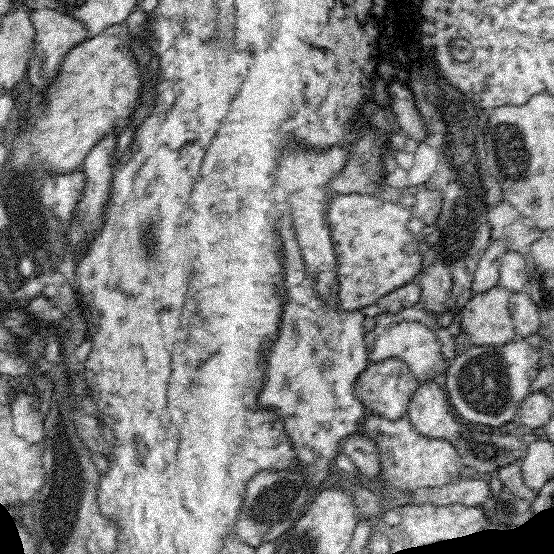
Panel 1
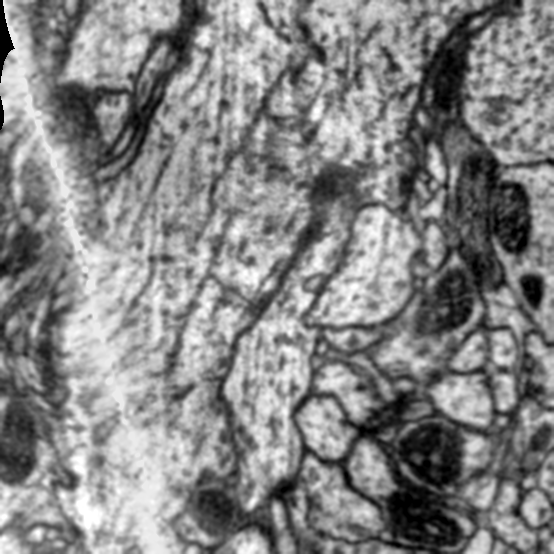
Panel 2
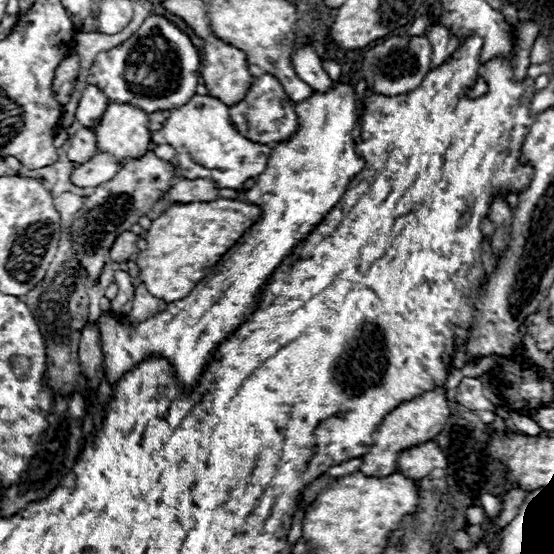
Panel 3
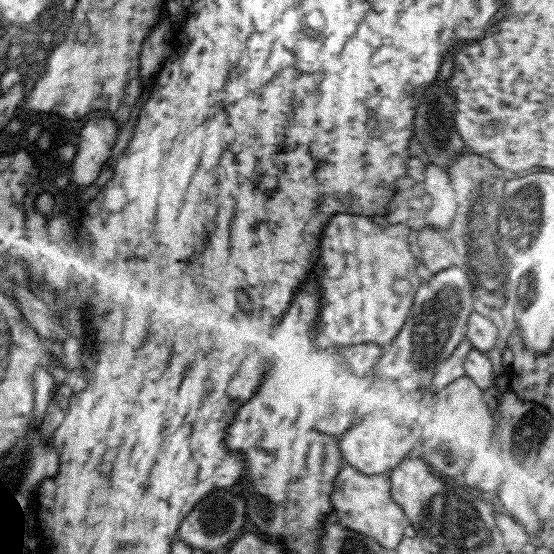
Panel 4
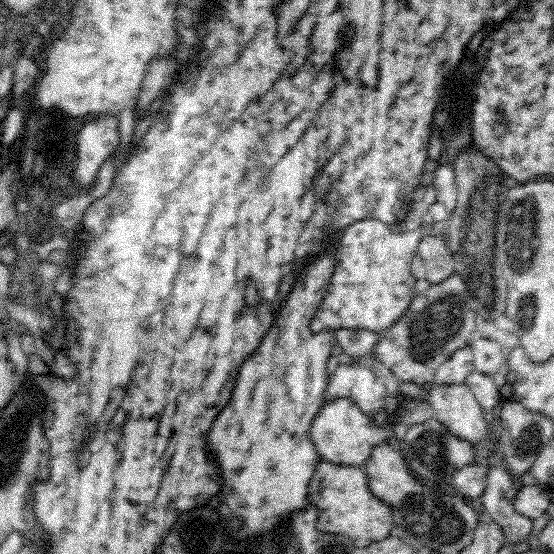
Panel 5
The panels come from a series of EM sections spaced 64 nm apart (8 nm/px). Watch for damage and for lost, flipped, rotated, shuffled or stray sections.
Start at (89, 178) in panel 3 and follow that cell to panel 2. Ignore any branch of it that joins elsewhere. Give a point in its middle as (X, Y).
(470, 359)

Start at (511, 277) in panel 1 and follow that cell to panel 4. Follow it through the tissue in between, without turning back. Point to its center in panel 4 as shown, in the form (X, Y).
(483, 335)

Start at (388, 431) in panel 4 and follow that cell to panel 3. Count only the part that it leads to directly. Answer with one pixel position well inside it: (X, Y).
(266, 116)

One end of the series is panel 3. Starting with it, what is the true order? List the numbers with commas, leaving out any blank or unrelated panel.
3, 1, 2, 5, 4

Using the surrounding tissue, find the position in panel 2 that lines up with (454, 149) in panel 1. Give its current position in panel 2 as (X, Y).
(461, 197)

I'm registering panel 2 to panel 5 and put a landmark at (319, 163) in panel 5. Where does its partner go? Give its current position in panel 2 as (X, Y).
(314, 154)

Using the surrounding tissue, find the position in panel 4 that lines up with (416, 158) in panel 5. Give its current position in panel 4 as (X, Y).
(393, 152)

